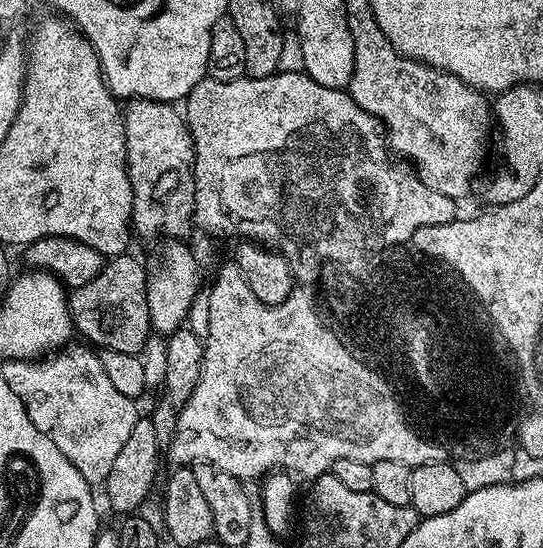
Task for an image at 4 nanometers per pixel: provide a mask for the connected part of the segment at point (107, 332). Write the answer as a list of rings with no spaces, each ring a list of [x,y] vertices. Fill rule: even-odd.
[[[123,254],[107,259],[100,274],[96,274],[92,282],[87,282],[85,286],[69,293],[68,303],[74,331],[79,337],[91,340],[86,342],[95,349],[136,356],[144,350],[144,344],[152,335],[152,329],[146,293],[148,268],[130,255]]]

